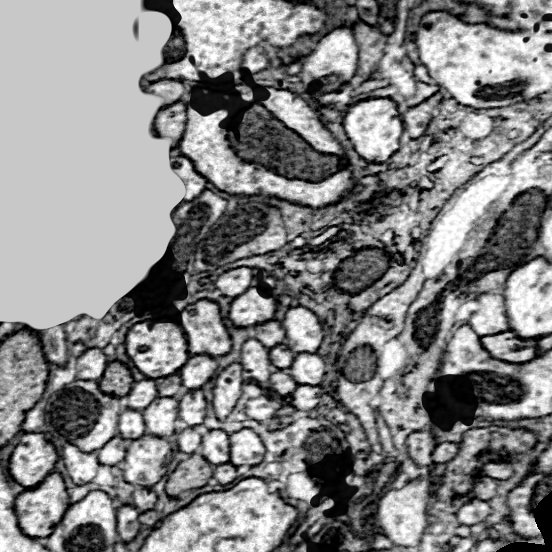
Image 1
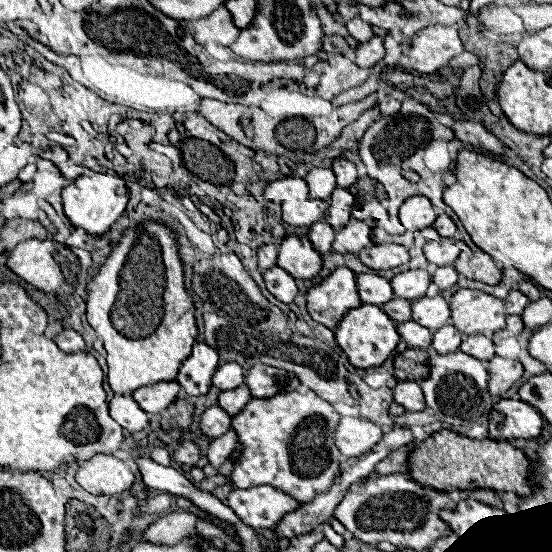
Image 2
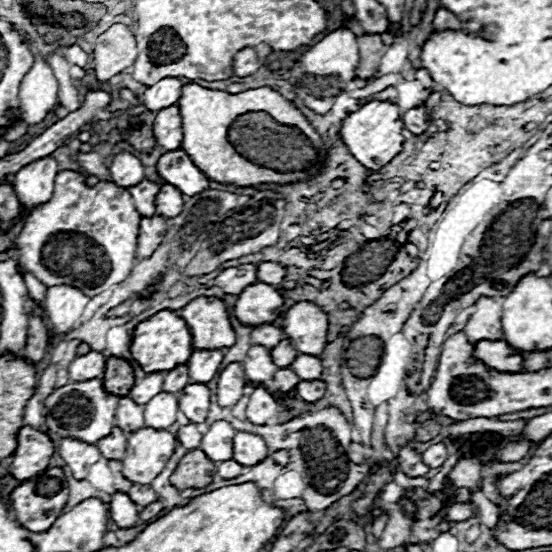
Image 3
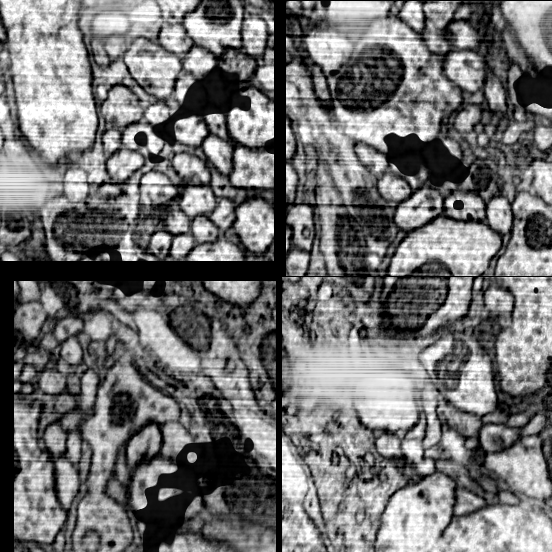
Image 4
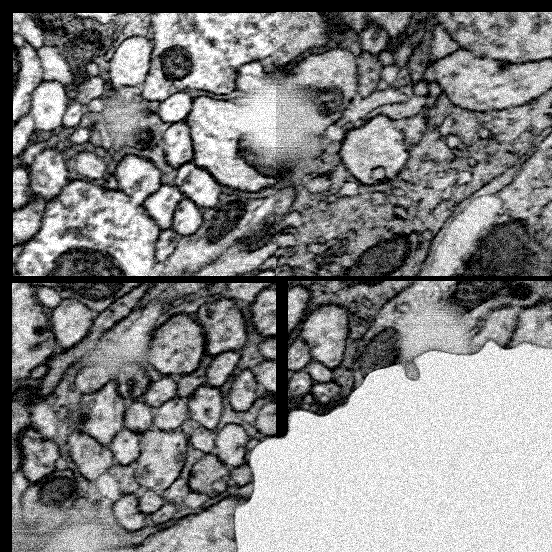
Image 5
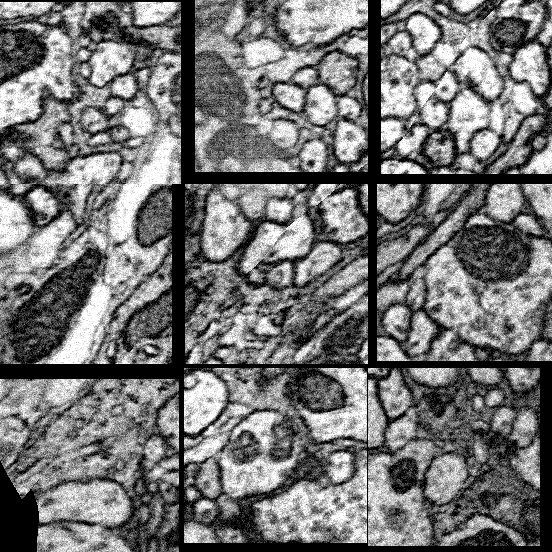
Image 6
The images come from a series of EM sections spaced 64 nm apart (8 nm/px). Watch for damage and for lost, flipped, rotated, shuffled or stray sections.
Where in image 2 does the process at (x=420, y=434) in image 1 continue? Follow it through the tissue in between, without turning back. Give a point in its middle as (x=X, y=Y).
(x=368, y=53)

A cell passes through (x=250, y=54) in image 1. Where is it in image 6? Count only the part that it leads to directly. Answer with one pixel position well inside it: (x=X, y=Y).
(x=340, y=464)

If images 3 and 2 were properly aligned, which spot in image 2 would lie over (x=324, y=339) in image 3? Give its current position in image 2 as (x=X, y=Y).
(x=288, y=176)

